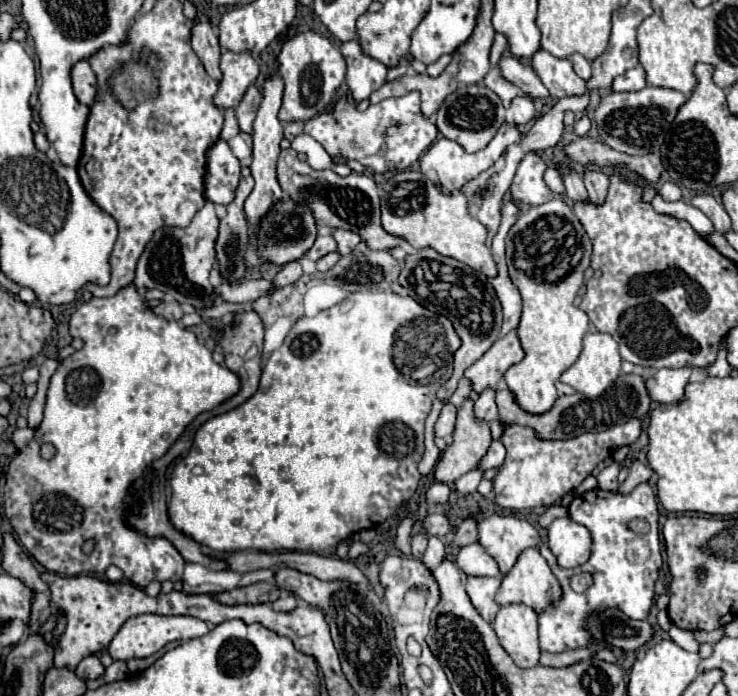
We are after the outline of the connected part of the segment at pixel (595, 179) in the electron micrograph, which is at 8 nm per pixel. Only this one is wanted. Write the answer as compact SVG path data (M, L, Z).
M587 170L587 172L583 172L583 182L589 192L589 200L595 204L601 204L607 196L607 186L609 186L607 176L599 170Z

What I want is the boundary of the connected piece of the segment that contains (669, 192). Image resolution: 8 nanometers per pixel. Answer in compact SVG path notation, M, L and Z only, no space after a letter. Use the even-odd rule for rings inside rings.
M665 182L661 188L659 188L659 194L665 198L665 200L679 200L681 198L681 190L677 184L673 182Z

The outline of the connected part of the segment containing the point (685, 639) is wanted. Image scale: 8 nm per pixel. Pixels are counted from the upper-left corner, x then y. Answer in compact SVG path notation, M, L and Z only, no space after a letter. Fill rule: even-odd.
M675 625L669 630L669 636L687 651L698 651L700 644L692 636L693 632L683 630Z

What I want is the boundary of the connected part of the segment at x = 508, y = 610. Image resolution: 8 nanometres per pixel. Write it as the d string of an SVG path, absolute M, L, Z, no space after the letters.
M523 604L501 606L493 628L505 652L519 668L533 668L539 664L539 636L537 612Z

